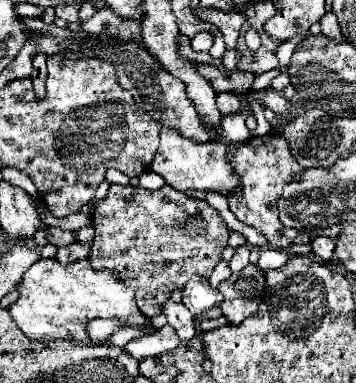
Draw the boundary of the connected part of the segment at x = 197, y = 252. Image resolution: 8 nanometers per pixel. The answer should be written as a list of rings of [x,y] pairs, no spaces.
[[[111,185],[105,199],[99,201],[97,209],[93,211],[93,225],[95,225],[95,239],[89,261],[97,271],[113,271],[121,283],[129,283],[135,289],[138,307],[149,319],[159,315],[163,303],[171,297],[175,289],[183,289],[185,283],[199,275],[209,277],[215,265],[221,259],[221,249],[227,245],[229,229],[219,215],[217,209],[209,207],[205,201],[193,199],[169,185],[161,189],[143,189],[133,185]]]

